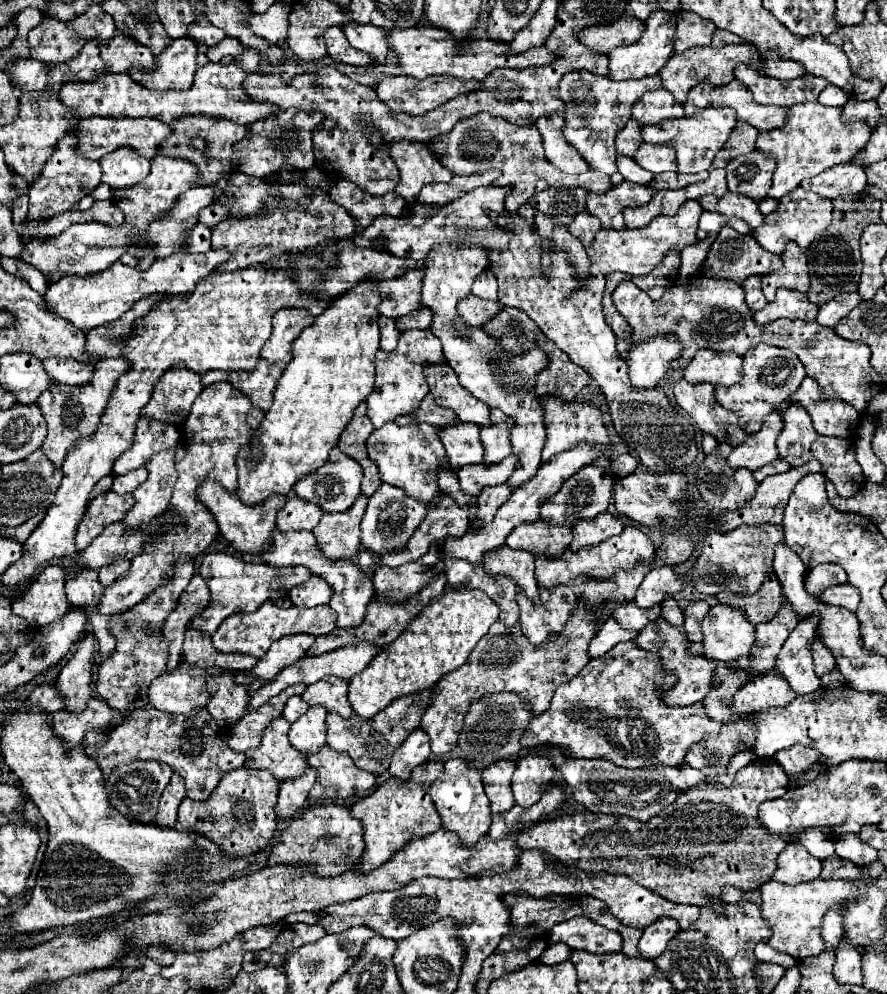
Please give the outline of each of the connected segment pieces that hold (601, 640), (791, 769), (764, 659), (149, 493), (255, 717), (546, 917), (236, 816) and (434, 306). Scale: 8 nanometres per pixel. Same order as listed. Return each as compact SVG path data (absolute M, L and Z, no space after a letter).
M609 617L609 619L603 623L601 631L591 639L591 643L589 643L589 653L591 653L591 657L603 655L603 653L607 653L615 643L627 641L627 639L633 639L633 637L635 637L635 631L623 631L623 629L619 627L619 623L617 623L613 617Z
M795 745L789 749L781 749L775 755L775 761L785 769L785 773L791 779L791 787L795 787L795 783L803 777L803 773L813 767L815 763L821 765L821 773L827 771L825 763L821 761L821 753L815 751L813 747L803 747L803 745Z
M783 601L771 621L757 625L757 639L751 647L751 663L755 671L771 671L775 667L775 659L783 643L799 621L801 619L791 603Z
M161 451L153 455L151 463L147 463L145 467L149 471L149 479L133 491L137 503L125 515L127 527L139 527L143 523L149 523L153 517L163 515L175 487L175 451Z
M291 685L287 689L283 689L277 697L269 699L263 707L259 707L257 711L253 713L247 713L243 715L243 719L239 719L235 723L235 727L231 729L231 735L229 735L229 741L227 745L235 751L247 751L249 747L259 747L261 743L261 733L263 729L267 727L267 723L271 723L271 719L279 717L287 699L293 697L293 695L301 695L305 691L305 685Z
M503 895L503 903L511 909L511 927L527 927L527 925L537 925L541 929L551 929L553 925L571 919L571 917L587 917L607 929L617 929L621 923L619 919L615 919L607 905L599 899L591 899L589 895L549 895L549 897L541 897L535 899L531 895Z
M241 767L229 771L219 781L219 787L211 793L211 799L207 799L207 803L183 799L183 803L179 805L177 821L185 831L193 831L213 841L227 857L243 859L257 851L263 851L271 843L279 821L275 813L277 793L279 781L275 779L275 775L271 775L269 771Z
M435 245L425 259L425 275L423 275L423 291L421 291L421 307L433 311L431 333L443 345L443 357L449 367L457 373L459 381L465 389L479 401L489 407L499 407L513 421L511 429L511 447L513 455L519 457L515 465L515 473L509 483L513 487L529 481L541 463L541 449L545 445L545 427L543 427L543 409L539 397L533 393L537 385L537 375L549 367L549 357L541 349L531 349L525 353L509 353L505 351L495 337L485 333L481 327L467 325L455 305L463 295L471 293L471 285L475 277L487 269L487 253L479 245Z

